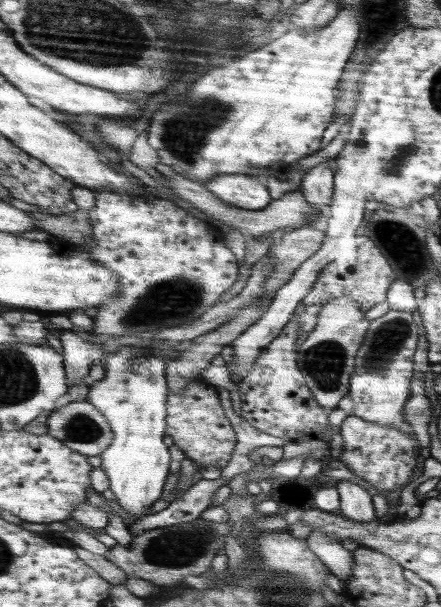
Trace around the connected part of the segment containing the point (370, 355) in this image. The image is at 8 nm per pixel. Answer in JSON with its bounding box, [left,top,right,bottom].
[348,310,420,439]

